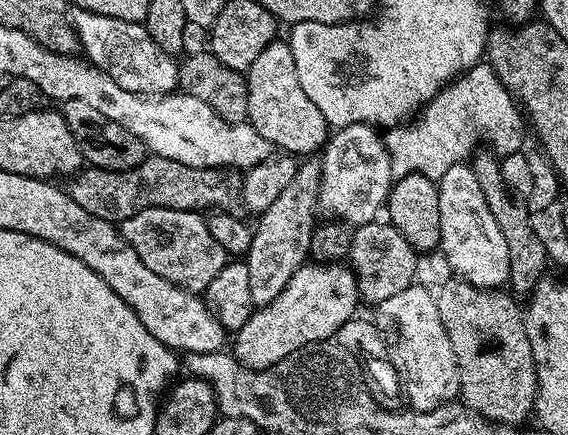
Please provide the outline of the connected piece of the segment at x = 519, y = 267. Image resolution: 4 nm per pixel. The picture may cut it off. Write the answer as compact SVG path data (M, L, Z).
M490 149L475 150L469 159L469 165L473 176L477 176L477 184L485 196L485 204L489 204L489 212L493 212L493 220L497 220L497 228L501 228L501 236L505 236L505 245L509 248L510 289L516 295L530 295L536 284L539 283L539 279L544 277L546 270L543 269L549 266L545 248L541 245L541 240L537 240L537 232L533 232L531 227L531 214L526 205L516 200L505 188L499 158Z

